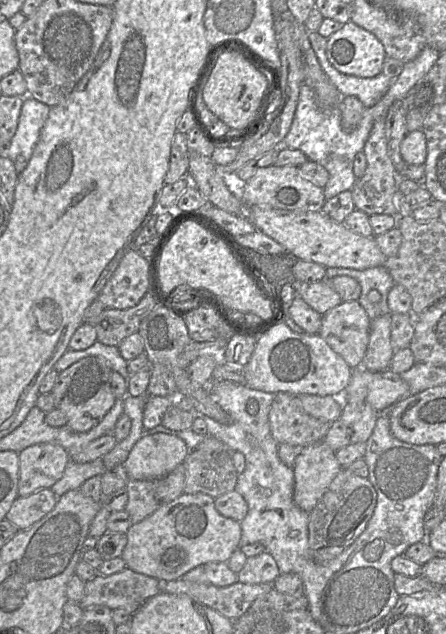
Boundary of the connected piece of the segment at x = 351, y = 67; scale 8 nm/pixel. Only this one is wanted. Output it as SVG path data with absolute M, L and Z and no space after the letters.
M348 21L327 38L326 56L343 74L371 78L382 72L386 53L375 35Z

